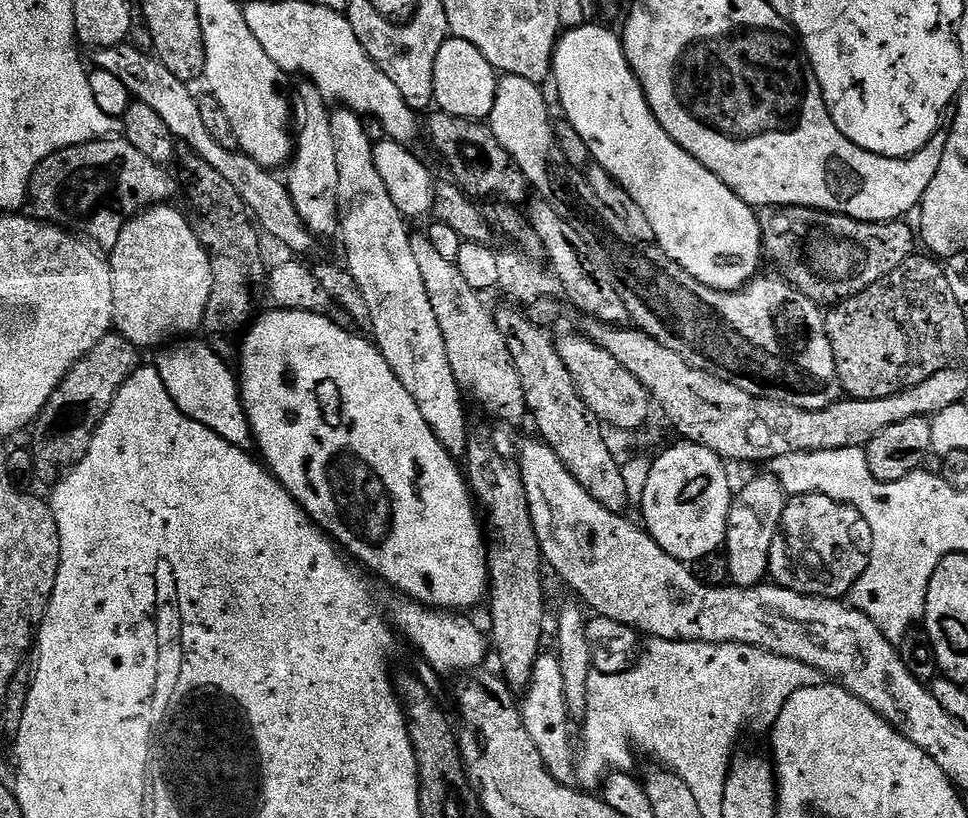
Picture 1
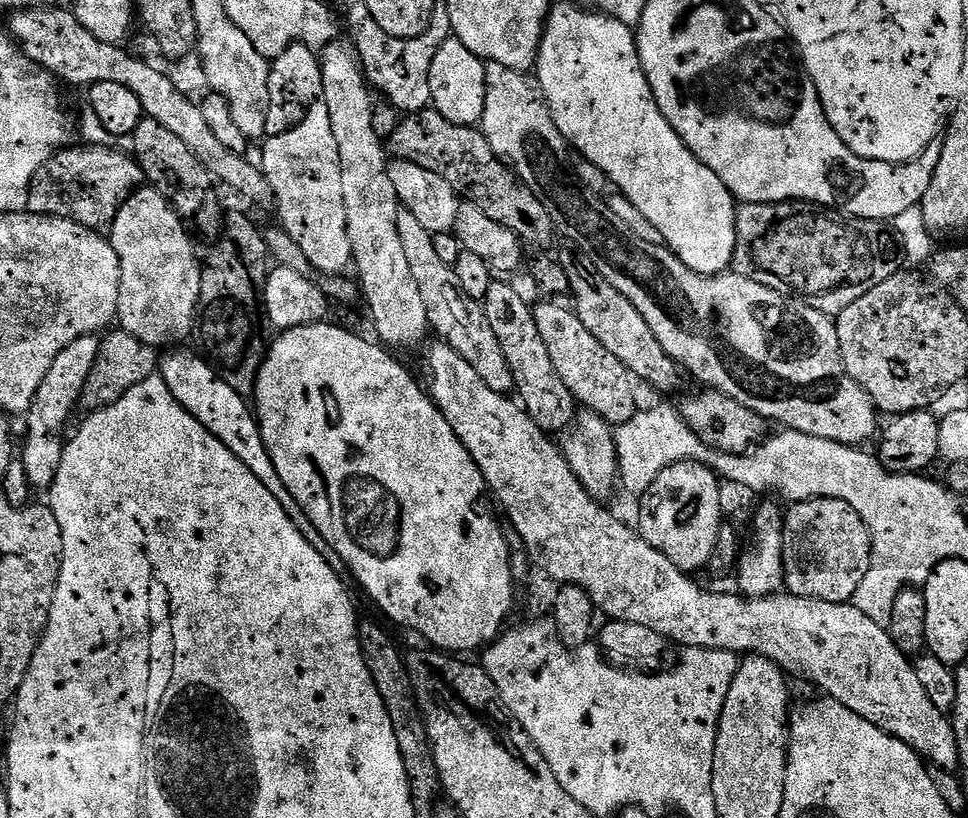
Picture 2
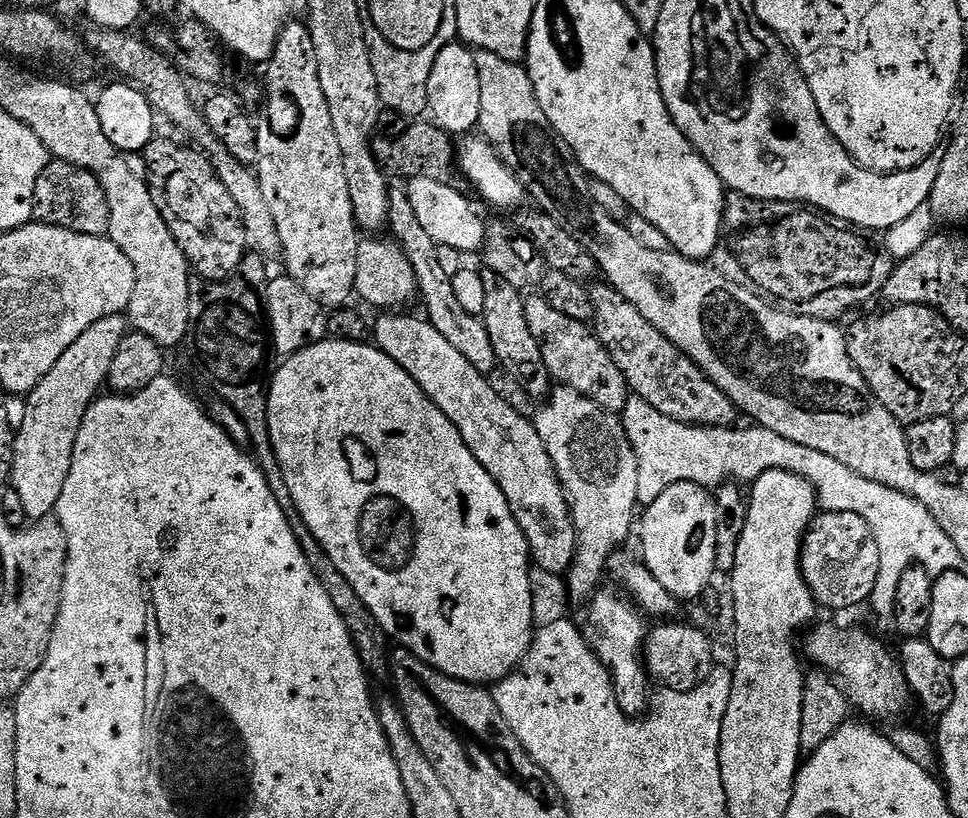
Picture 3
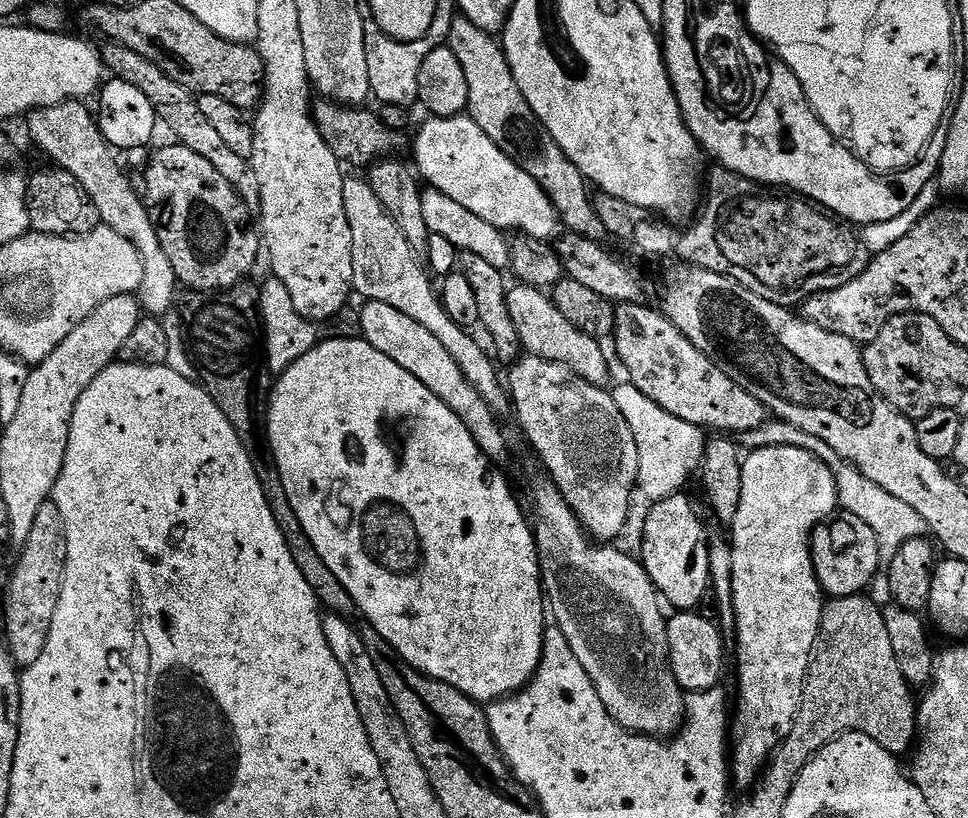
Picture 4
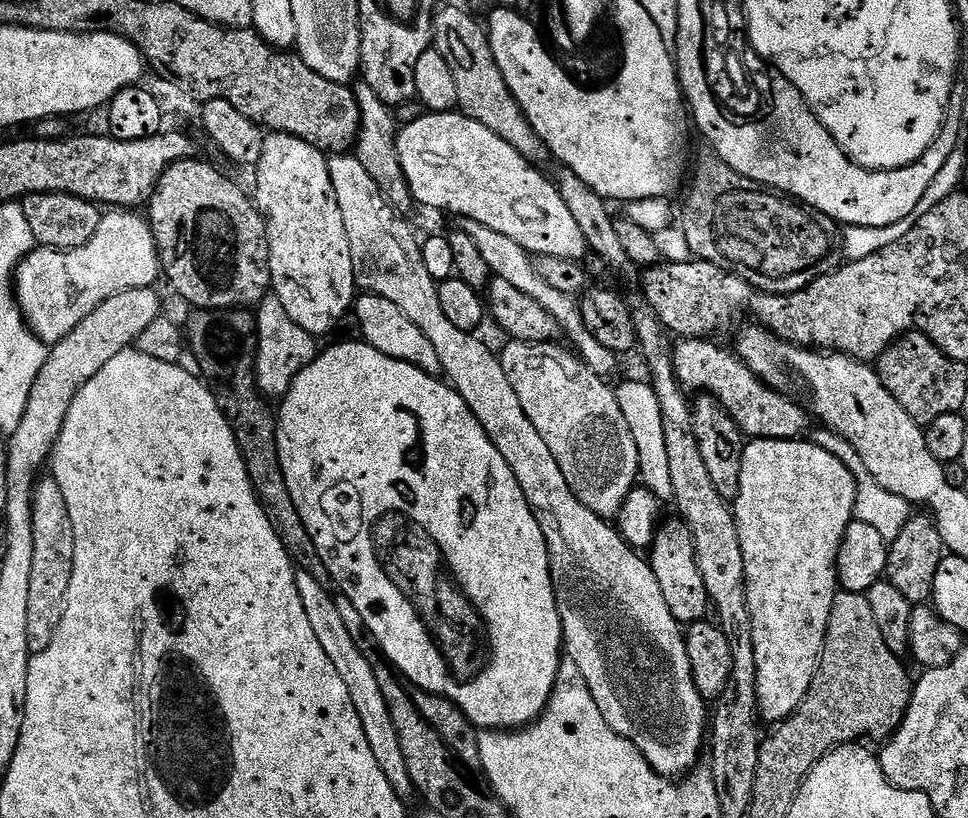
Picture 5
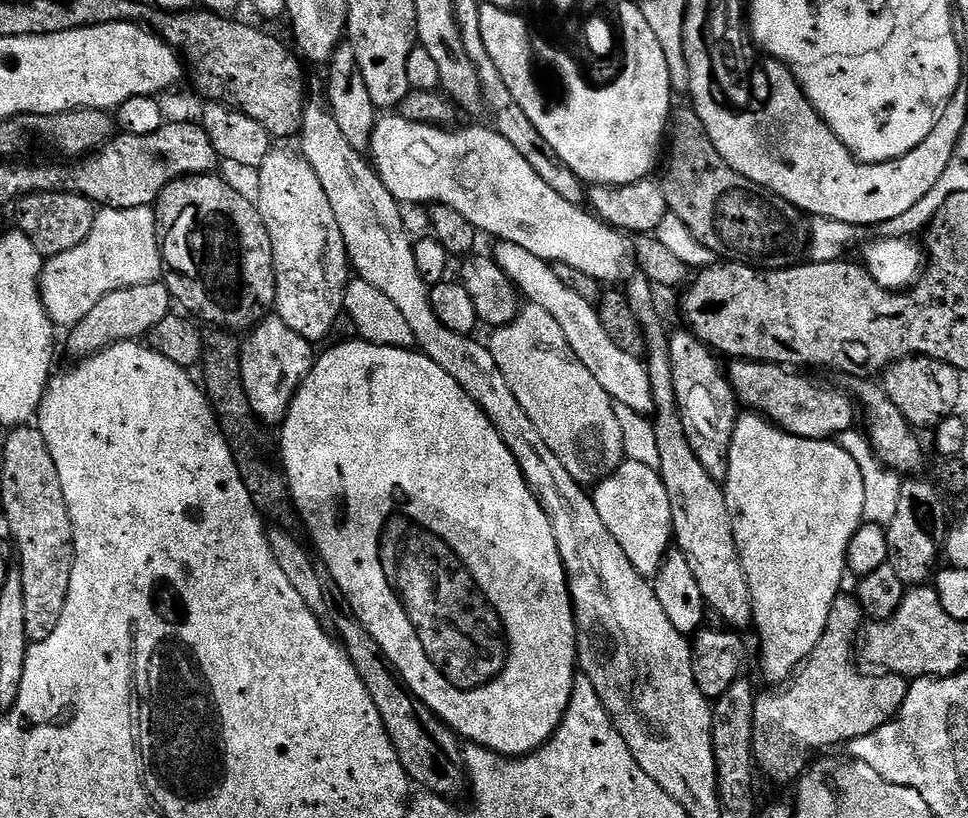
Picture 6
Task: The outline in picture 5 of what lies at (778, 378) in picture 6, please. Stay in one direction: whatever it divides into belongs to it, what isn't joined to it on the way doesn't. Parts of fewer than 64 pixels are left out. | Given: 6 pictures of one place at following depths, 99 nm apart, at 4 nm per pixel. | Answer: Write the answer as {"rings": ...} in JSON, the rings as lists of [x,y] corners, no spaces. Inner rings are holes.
{"rings":[[[684,338],[679,341],[677,347],[673,347],[672,351],[672,370],[676,374],[677,381],[685,389],[700,392],[696,394],[707,394],[711,399],[715,400],[728,417],[736,423],[740,431],[745,437],[754,440],[798,440],[805,435],[808,424],[810,425],[810,417],[800,405],[793,402],[788,396],[778,394],[768,384],[763,384],[759,378],[752,373],[747,366],[740,361],[739,357],[731,351],[728,352],[724,348],[719,348],[718,345],[712,344],[708,338]]]}

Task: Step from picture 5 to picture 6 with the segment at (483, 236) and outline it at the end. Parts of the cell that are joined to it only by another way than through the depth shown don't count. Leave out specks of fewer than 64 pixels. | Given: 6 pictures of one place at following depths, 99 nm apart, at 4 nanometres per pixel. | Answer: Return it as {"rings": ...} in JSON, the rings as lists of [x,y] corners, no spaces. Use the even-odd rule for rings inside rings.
{"rings":[[[499,241],[495,245],[494,259],[496,265],[503,270],[508,279],[516,285],[521,297],[527,303],[542,306],[549,314],[554,314],[554,322],[562,326],[562,334],[566,334],[566,342],[570,342],[570,350],[594,374],[594,378],[602,388],[610,394],[613,403],[629,406],[636,413],[650,416],[655,413],[656,403],[653,400],[653,390],[650,387],[650,378],[647,365],[639,358],[630,356],[610,339],[610,334],[602,319],[599,318],[597,305],[586,302],[575,290],[554,274],[549,261],[538,258],[538,254],[530,254],[523,246],[514,246],[514,242]]]}

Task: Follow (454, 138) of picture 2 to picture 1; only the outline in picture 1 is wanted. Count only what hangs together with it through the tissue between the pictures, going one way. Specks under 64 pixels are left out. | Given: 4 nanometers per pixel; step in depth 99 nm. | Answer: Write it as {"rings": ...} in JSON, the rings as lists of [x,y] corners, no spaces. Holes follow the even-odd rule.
{"rings":[[[439,110],[433,111],[432,114],[428,124],[426,120],[426,136],[428,132],[437,154],[448,163],[448,168],[452,171],[451,179],[469,196],[493,196],[496,202],[504,201],[519,206],[529,199],[530,185],[527,178],[522,174],[518,162],[514,162],[514,158],[508,156],[506,150],[502,150],[502,142],[494,138],[487,123],[458,118]]]}

